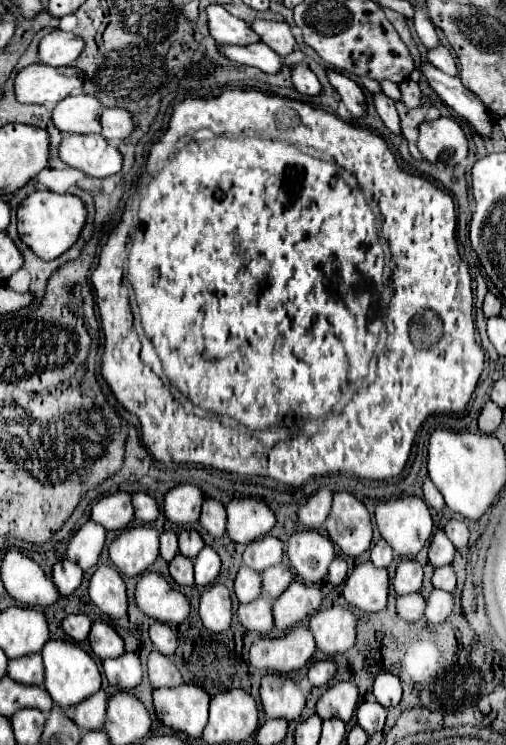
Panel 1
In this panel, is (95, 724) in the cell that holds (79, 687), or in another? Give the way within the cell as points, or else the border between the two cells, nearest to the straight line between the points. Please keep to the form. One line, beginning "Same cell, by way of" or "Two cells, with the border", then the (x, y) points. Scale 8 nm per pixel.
Two cells, with the border (64, 709), (68, 708), (69, 706), (79, 705), (81, 702), (86, 701), (87, 698), (90, 698), (93, 694), (96, 694), (101, 689)

